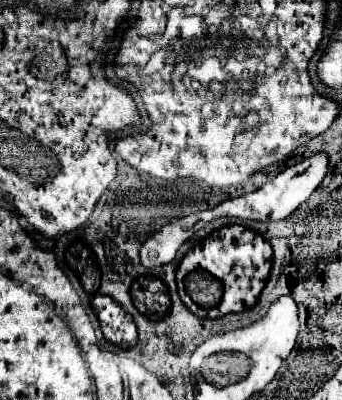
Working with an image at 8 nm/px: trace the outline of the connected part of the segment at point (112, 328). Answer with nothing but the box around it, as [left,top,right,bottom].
[93,295,137,349]

